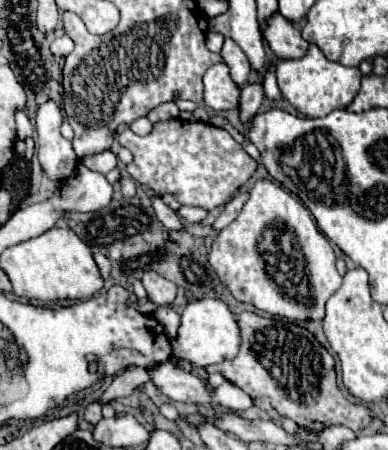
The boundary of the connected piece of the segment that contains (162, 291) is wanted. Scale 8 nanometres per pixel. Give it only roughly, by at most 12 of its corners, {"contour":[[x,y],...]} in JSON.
{"contour":[[153,271],[141,283],[157,305],[171,305],[177,285]]}

